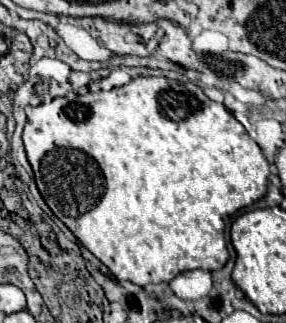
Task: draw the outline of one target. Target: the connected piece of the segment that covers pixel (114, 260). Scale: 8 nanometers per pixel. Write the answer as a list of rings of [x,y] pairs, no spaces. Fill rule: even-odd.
[[[139,76],[133,78],[129,84],[121,88],[111,88],[107,92],[105,90],[87,92],[85,96],[53,98],[51,102],[43,102],[39,106],[27,106],[25,114],[27,114],[27,124],[23,130],[23,142],[41,196],[45,198],[53,214],[67,224],[67,228],[77,236],[77,240],[93,256],[97,256],[119,282],[133,282],[137,286],[147,286],[147,284],[171,282],[177,274],[195,268],[209,270],[209,272],[223,268],[225,262],[229,260],[229,250],[225,240],[227,222],[241,208],[257,202],[267,193],[269,162],[265,160],[257,142],[245,132],[243,124],[227,110],[225,104],[209,100],[205,92],[191,82],[185,82],[183,88],[179,88],[177,82],[171,82],[163,76]]]

